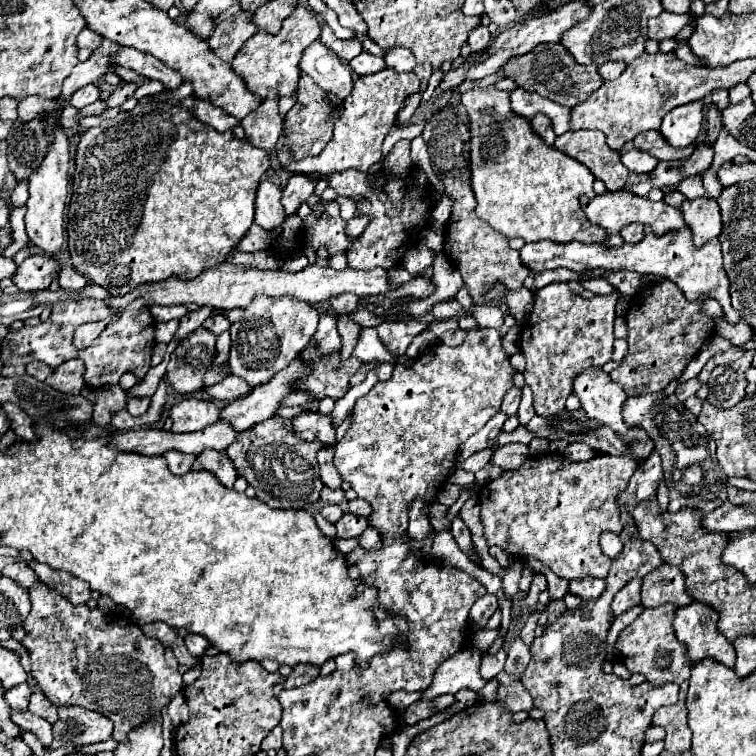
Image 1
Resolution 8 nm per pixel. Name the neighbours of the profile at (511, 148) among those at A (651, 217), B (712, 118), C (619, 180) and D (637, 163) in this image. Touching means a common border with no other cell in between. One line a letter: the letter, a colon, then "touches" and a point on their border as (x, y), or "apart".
A: touches (586, 215)
B: apart
C: touches (577, 160)
D: apart

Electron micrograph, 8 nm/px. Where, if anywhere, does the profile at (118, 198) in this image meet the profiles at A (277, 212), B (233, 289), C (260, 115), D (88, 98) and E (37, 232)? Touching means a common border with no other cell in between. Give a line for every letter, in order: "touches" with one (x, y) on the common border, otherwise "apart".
A: touches (254, 201)
B: touches (170, 277)
C: touches (256, 146)
D: apart
E: touches (65, 233)

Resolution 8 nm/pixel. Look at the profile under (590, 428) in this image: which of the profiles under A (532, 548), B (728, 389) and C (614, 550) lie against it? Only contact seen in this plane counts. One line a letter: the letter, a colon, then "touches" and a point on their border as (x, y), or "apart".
A: touches (613, 454)
B: apart
C: apart

